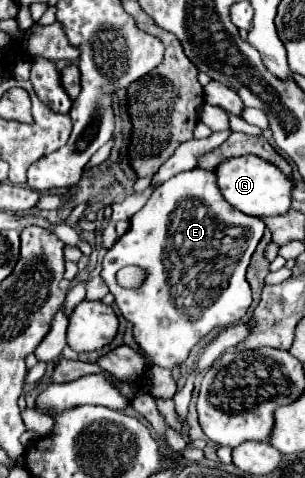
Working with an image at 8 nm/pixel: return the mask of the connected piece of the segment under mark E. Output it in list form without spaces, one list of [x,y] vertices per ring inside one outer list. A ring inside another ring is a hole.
[[[194,168],[180,172],[152,192],[142,210],[130,218],[128,232],[106,252],[102,260],[104,270],[100,274],[110,288],[110,294],[114,296],[122,316],[132,324],[134,340],[150,366],[160,366],[166,370],[182,366],[190,350],[210,330],[226,328],[242,320],[252,304],[250,286],[244,274],[262,234],[264,224],[258,218],[242,214],[240,210],[228,206],[224,198],[220,198],[214,172],[210,170]],[[130,264],[140,266],[146,272],[144,282],[134,290],[122,288],[116,282],[116,272]]]

